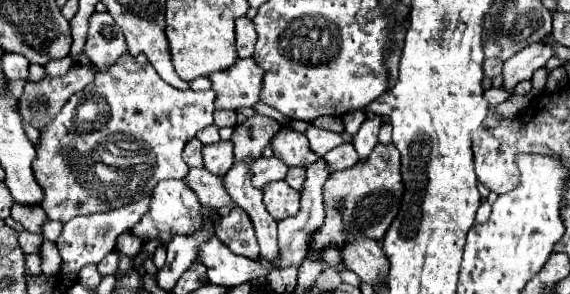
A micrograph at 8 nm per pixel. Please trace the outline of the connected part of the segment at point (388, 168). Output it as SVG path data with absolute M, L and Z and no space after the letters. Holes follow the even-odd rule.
M376 144L376 148L370 152L368 158L360 160L356 166L352 166L352 168L348 168L348 170L342 170L342 172L332 174L332 176L326 180L326 184L324 184L326 222L324 222L322 230L314 234L310 254L312 254L312 256L318 256L318 252L320 252L324 246L332 244L332 242L340 244L340 248L342 248L342 244L344 244L344 230L346 230L346 228L352 230L352 232L360 230L362 234L366 234L366 236L370 236L370 238L374 238L374 240L382 240L384 234L386 234L386 230L388 230L388 226L392 224L392 220L396 218L396 214L398 214L398 210L400 210L402 194L404 194L404 184L402 184L402 174L400 174L400 152L396 150L394 144L386 144L386 146L384 146L384 144ZM338 200L344 200L344 212L342 212L342 214L336 210L336 202L338 202Z

